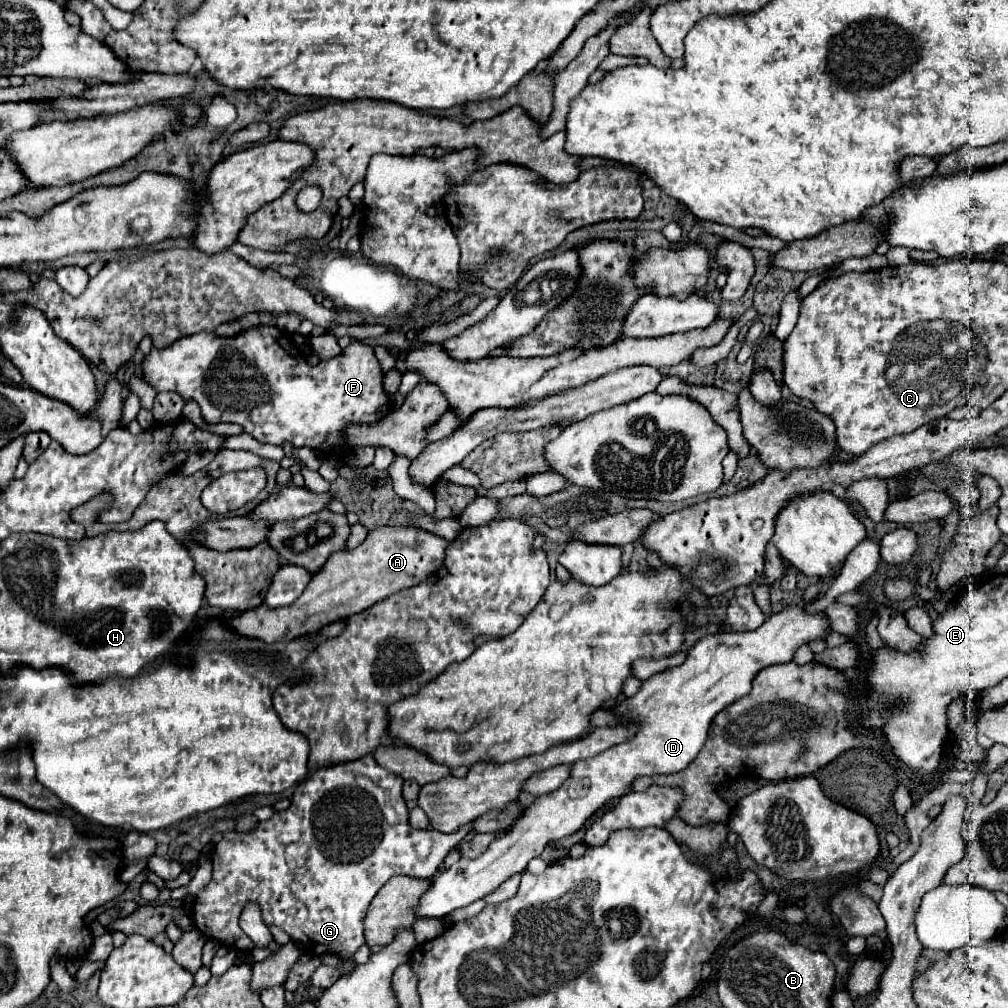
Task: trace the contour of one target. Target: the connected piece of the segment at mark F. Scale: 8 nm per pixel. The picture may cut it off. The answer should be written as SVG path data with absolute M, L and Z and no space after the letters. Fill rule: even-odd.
M254 326L244 330L244 334L236 334L232 338L218 336L214 332L198 332L194 336L177 340L170 348L164 350L152 348L150 354L146 354L142 360L142 378L156 392L168 390L180 394L184 402L192 402L192 400L198 402L202 410L202 418L208 424L218 424L218 422L240 424L244 432L248 432L252 438L256 438L262 444L284 446L284 442L290 442L294 448L312 448L316 452L322 452L324 456L328 456L334 450L336 456L342 454L342 458L350 456L352 460L358 460L358 468L366 468L372 464L376 448L374 446L352 448L346 442L348 426L378 422L390 412L388 408L390 402L382 390L384 372L380 370L380 364L370 346L364 346L362 342L354 340L338 356L320 360L318 364L310 364L310 360L306 360L306 356L292 342L292 336L276 326ZM214 360L216 360L216 370L210 368ZM206 382L214 382L214 386L206 388Z

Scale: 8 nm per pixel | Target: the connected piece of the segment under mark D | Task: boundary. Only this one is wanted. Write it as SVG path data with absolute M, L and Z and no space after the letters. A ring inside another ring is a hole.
M788 606L772 614L754 632L708 634L698 640L690 648L690 654L682 666L654 674L642 682L640 690L632 698L624 698L614 708L618 716L628 718L620 724L638 724L638 732L630 740L614 744L590 760L572 764L572 770L568 766L548 768L546 772L538 772L538 776L526 780L526 788L522 788L522 792L540 798L526 806L522 816L506 832L494 838L482 856L474 860L460 858L448 870L434 876L430 888L418 900L416 920L444 918L456 908L464 908L480 898L486 898L490 892L494 892L494 888L498 888L498 884L514 874L524 872L528 862L540 856L546 846L578 832L594 812L628 794L638 776L672 774L684 770L704 746L712 718L726 706L746 696L746 692L750 692L750 682L762 668L790 662L794 650L800 644L822 638L826 626L828 620L824 612L810 616L804 612L804 606Z

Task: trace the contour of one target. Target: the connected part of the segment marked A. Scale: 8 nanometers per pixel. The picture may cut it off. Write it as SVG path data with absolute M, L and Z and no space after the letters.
M382 526L372 530L358 548L340 550L332 554L326 566L316 576L312 576L302 596L290 606L272 610L262 604L232 618L220 616L220 620L232 632L238 632L246 638L262 640L266 644L274 644L280 640L296 640L298 636L314 634L332 622L358 614L394 592L412 588L414 584L418 586L444 564L446 546L448 542L444 538L420 528Z

